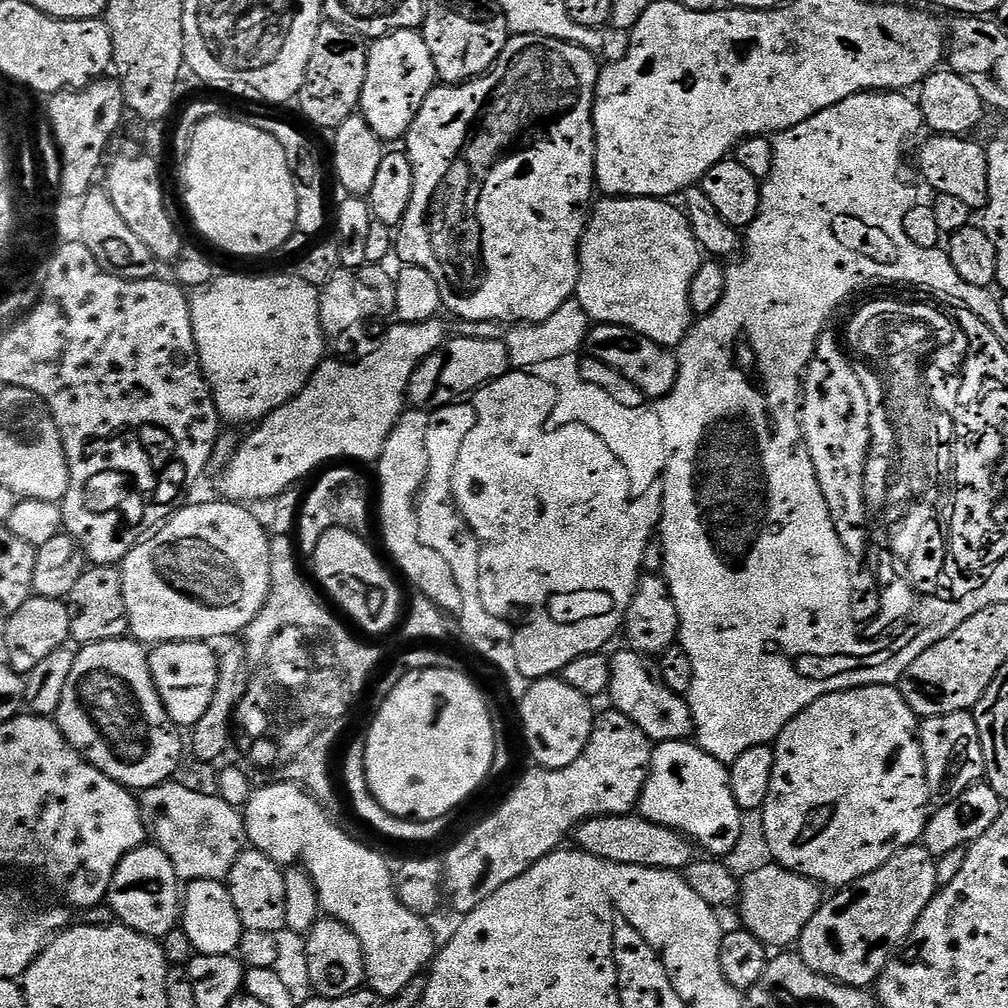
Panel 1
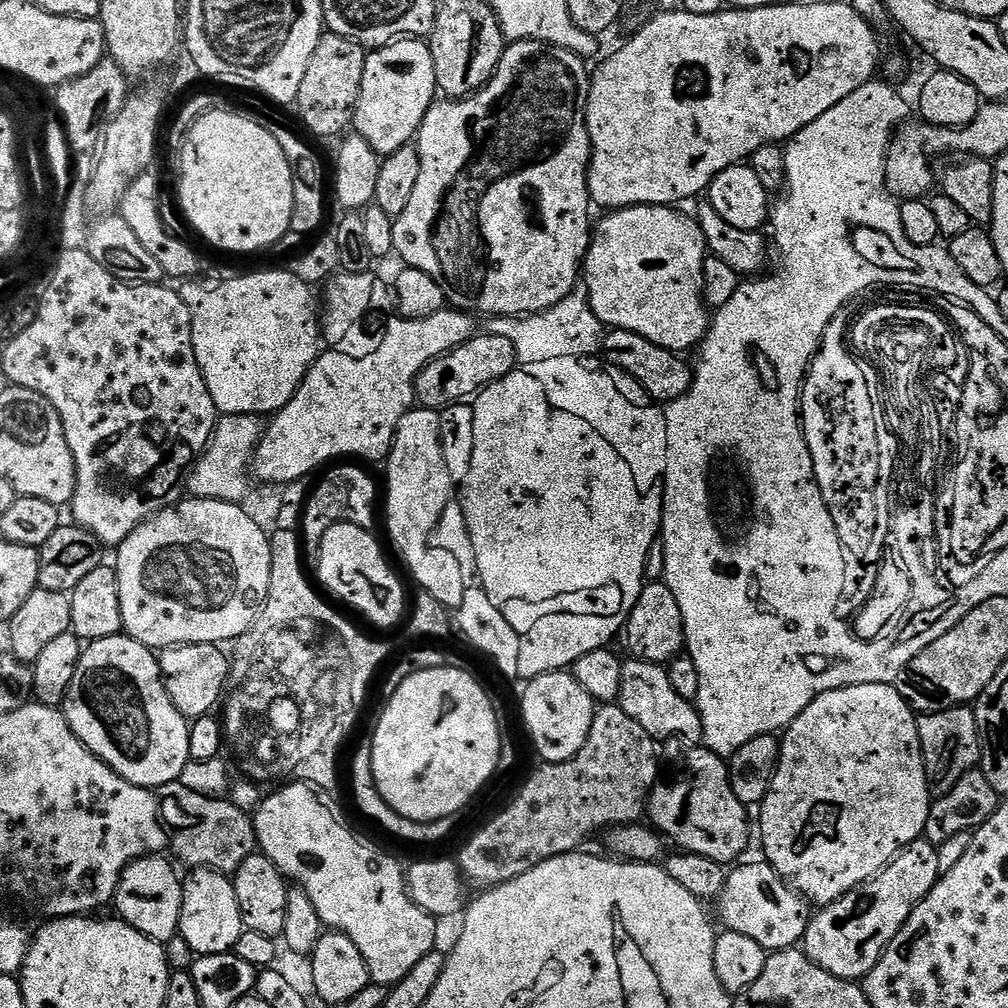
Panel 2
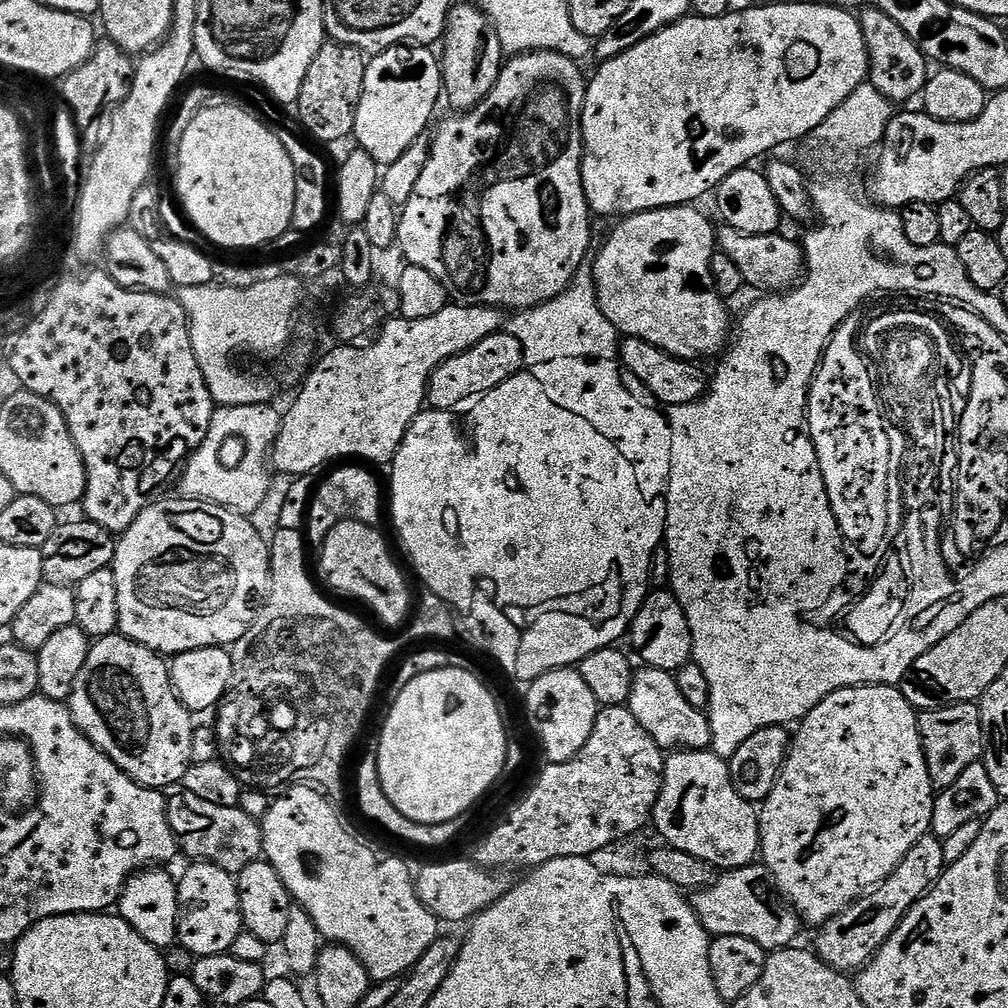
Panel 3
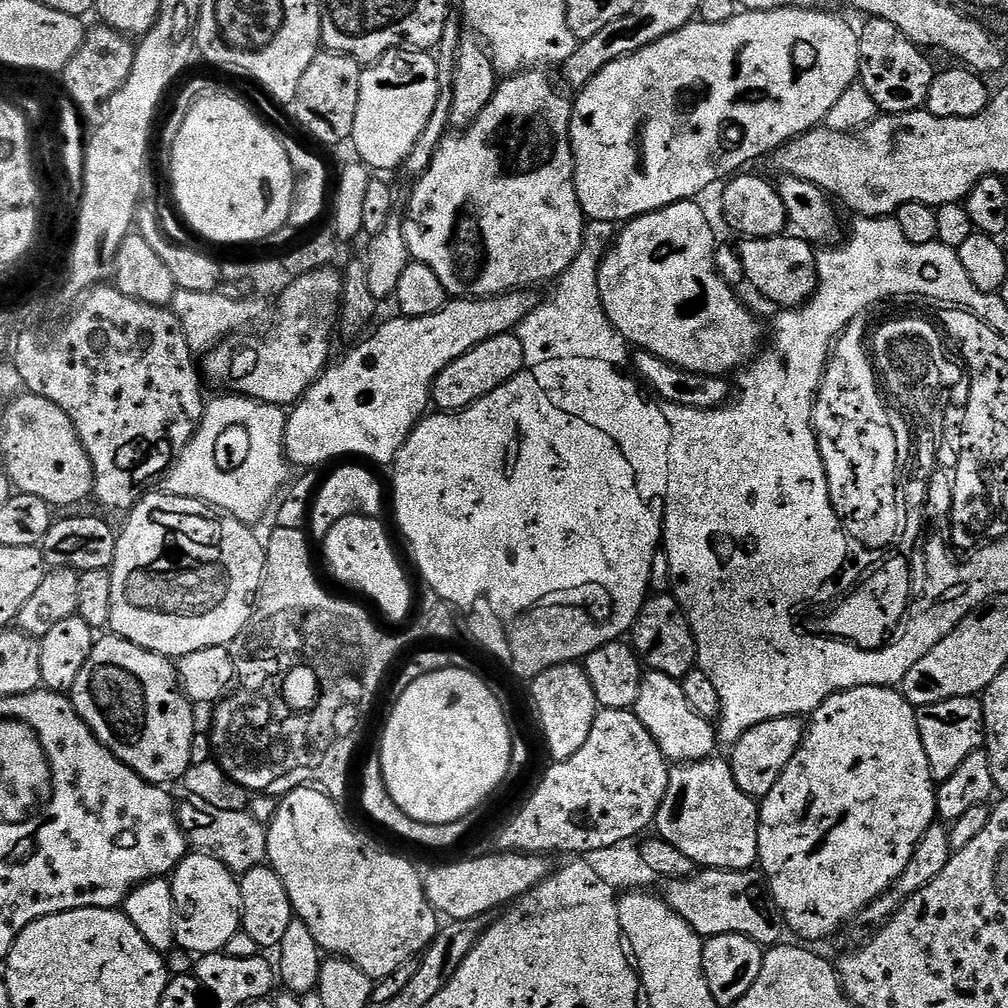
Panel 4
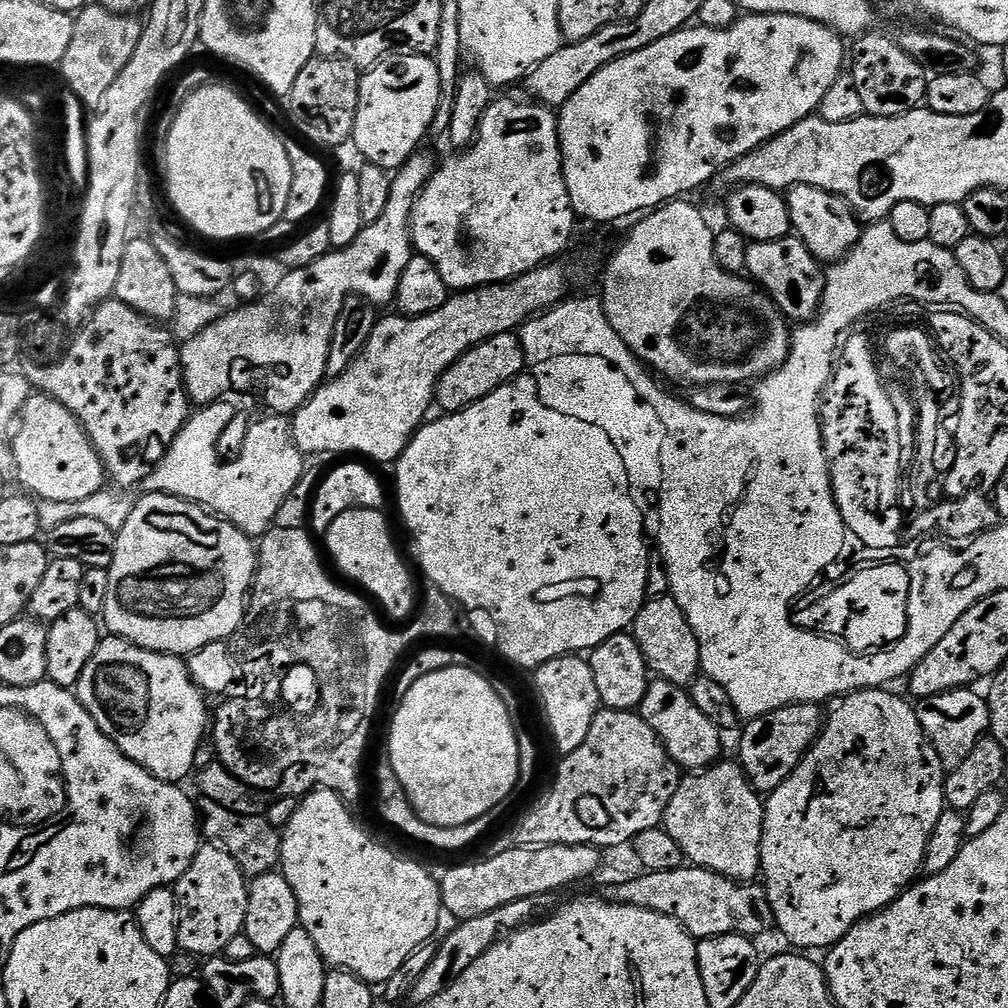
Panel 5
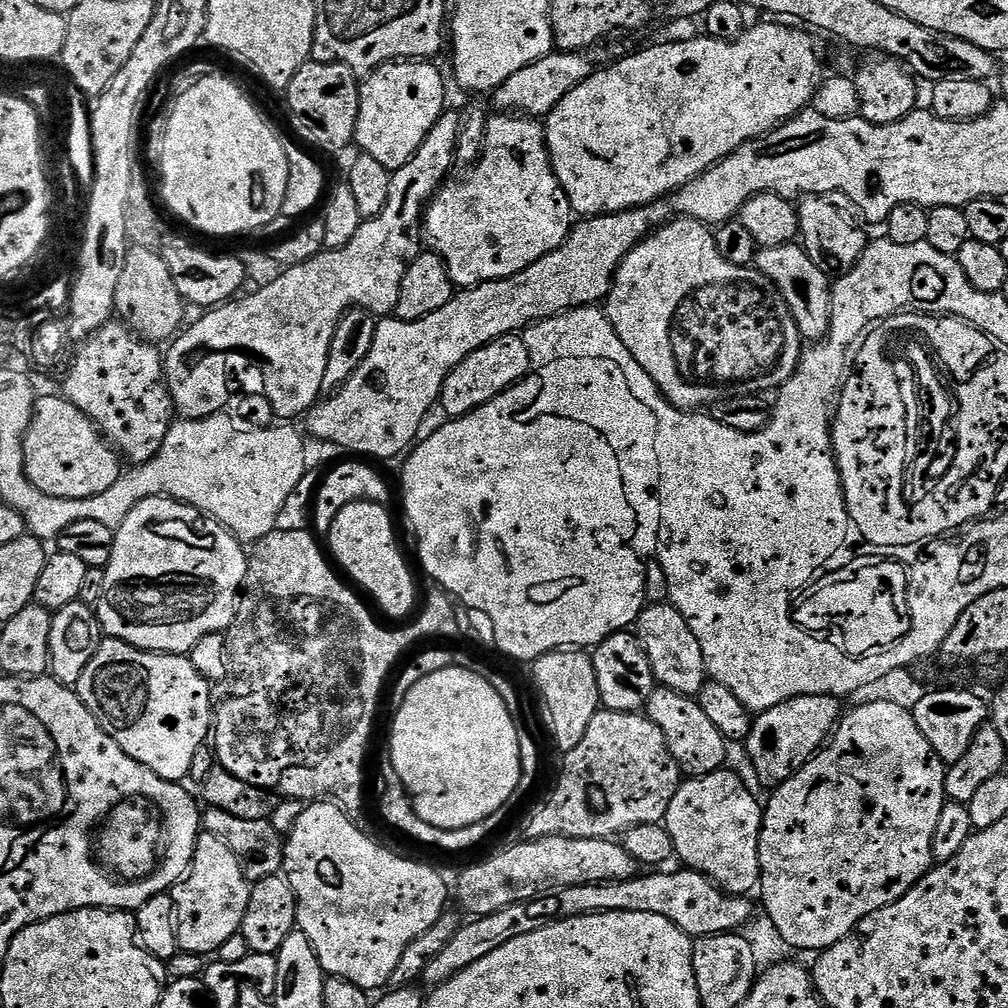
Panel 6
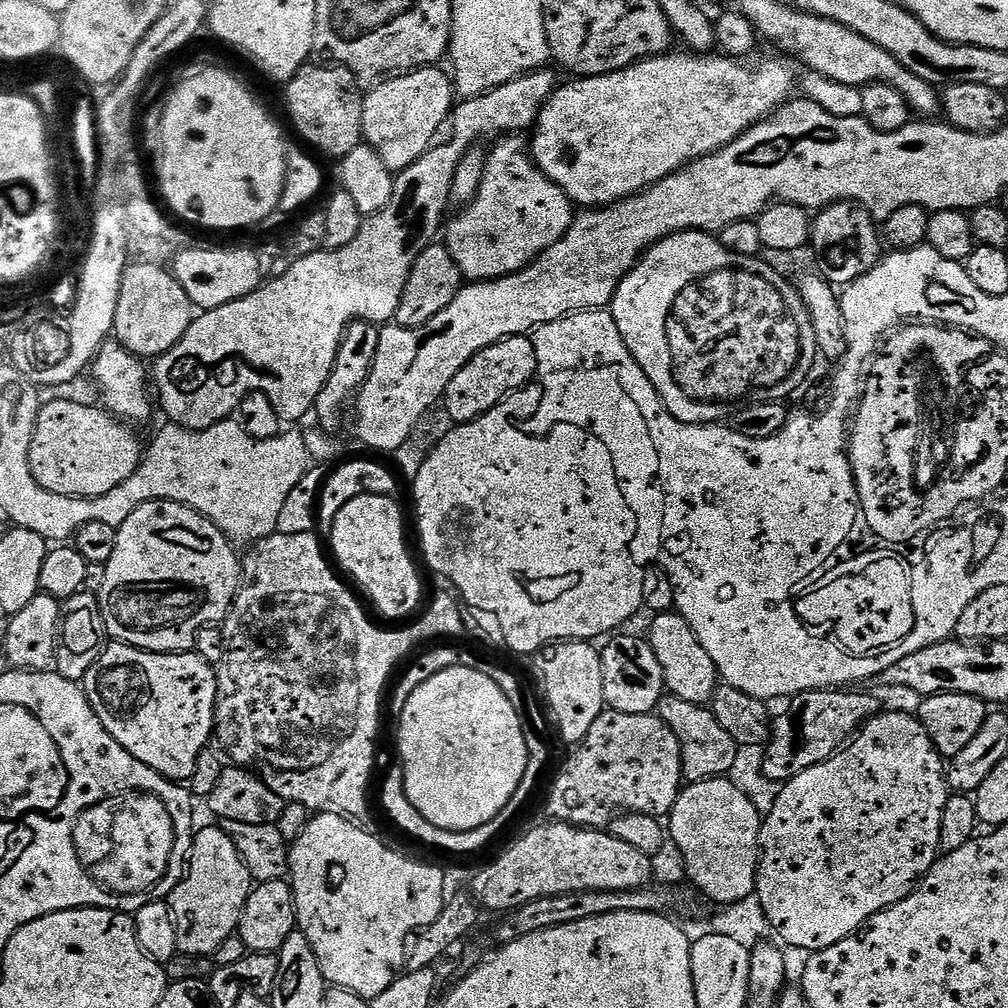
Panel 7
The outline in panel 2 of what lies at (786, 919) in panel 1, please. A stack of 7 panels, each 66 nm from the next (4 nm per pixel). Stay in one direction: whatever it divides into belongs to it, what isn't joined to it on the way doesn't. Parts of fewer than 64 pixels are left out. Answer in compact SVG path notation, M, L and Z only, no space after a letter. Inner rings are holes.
M741 863L736 866L741 868L733 867L727 873L724 889L718 897L720 920L727 931L746 934L746 938L754 938L754 942L758 942L758 946L763 948L795 948L803 941L808 929L809 901L805 900L791 884L785 882L768 863L759 863Z

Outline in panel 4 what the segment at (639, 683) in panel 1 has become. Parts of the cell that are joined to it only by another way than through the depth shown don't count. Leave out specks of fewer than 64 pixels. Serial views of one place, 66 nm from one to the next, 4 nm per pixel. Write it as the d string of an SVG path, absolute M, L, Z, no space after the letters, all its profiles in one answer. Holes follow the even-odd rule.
M645 671L640 678L638 686L638 698L634 705L634 711L638 722L650 730L650 738L662 750L662 754L670 762L676 764L693 764L699 760L710 760L717 755L718 732L713 721L702 718L686 702L683 683L670 678L661 672Z

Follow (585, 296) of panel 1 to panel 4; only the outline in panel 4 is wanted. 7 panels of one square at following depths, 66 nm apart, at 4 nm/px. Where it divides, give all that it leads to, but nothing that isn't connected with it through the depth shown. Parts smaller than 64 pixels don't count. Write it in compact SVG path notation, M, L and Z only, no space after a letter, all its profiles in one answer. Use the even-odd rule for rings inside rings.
M683 200L627 221L600 261L596 277L602 306L629 345L637 344L635 347L639 351L654 354L679 368L703 376L723 377L728 374L724 372L735 373L757 355L760 324L752 317L750 309L740 305L739 298L732 293L735 291L717 274L712 249L716 247L718 237L712 233L712 224L698 205Z

